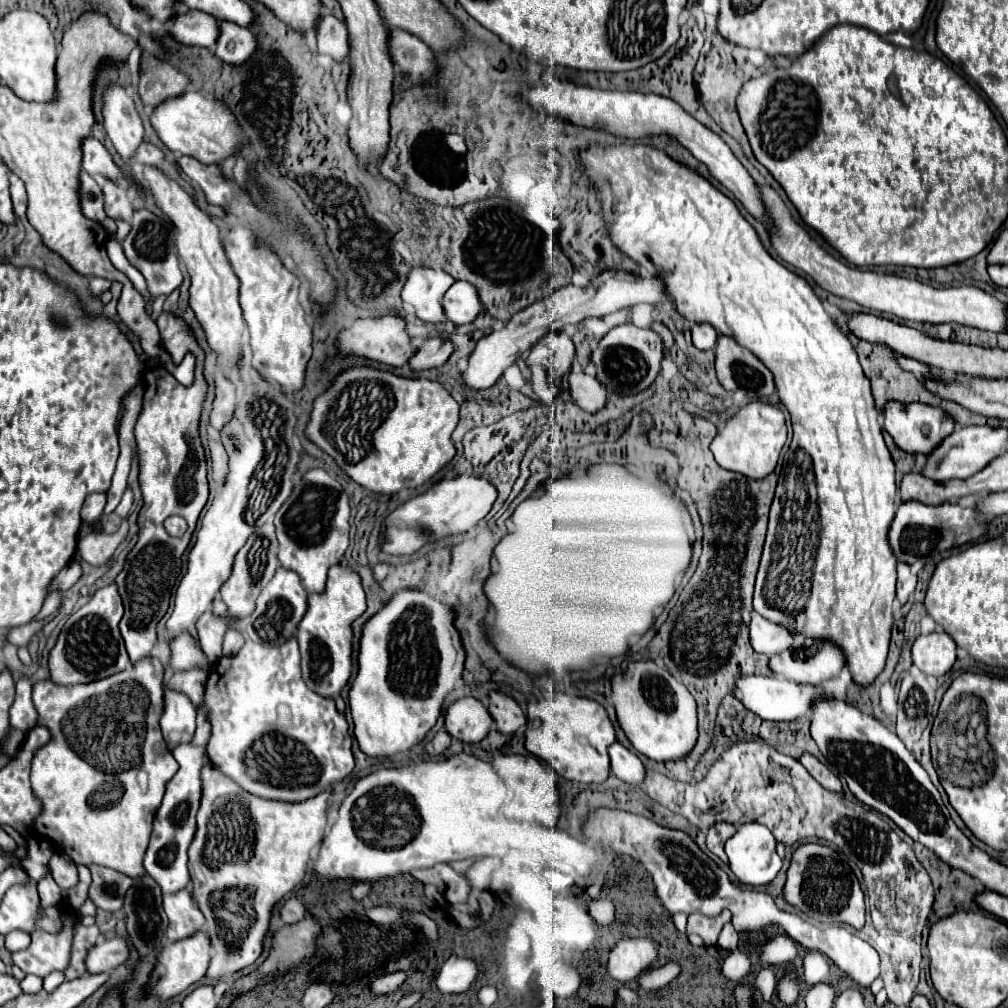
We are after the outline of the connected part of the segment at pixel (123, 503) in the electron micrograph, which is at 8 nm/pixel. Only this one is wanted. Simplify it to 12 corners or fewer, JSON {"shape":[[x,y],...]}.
{"shape":[[125,490],[114,512],[126,518],[133,504],[131,490]]}

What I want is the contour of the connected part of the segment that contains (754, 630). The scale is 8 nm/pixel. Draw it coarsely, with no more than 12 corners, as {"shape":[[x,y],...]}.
{"shape":[[752,613],[754,651],[778,655],[794,643],[796,631]]}

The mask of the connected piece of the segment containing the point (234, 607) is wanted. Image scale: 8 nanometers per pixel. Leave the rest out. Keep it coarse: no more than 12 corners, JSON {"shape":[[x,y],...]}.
{"shape":[[238,551],[234,571],[220,589],[230,629],[240,631],[260,591],[252,581],[248,551]]}

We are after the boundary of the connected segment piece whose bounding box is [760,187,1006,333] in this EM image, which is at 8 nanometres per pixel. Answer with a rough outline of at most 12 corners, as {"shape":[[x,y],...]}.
{"shape":[[770,187],[772,247],[824,291],[920,323],[1006,331],[1004,303],[860,271],[826,253]]}

